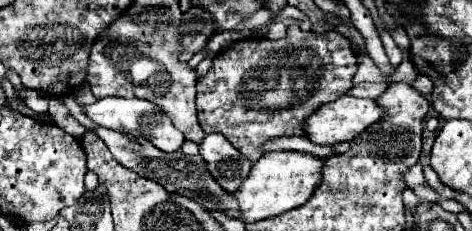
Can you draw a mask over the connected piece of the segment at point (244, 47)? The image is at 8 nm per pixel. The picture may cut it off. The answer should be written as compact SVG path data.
M297 22L287 26L287 34L283 40L267 40L259 38L245 38L221 50L213 58L213 66L209 72L197 80L197 110L199 110L199 124L209 132L223 134L243 156L249 160L261 158L263 142L277 138L277 136L303 136L303 122L311 116L321 104L333 102L339 96L345 96L353 84L353 76L357 72L357 56L351 52L351 44L339 32L303 32Z

